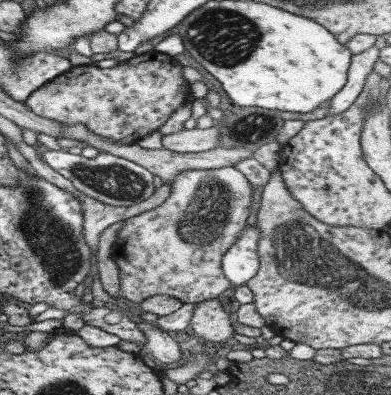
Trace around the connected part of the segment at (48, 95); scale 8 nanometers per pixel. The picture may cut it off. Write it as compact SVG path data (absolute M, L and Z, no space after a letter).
M147 51L106 69L92 64L73 65L66 72L33 90L23 103L30 112L40 118L59 124L83 124L86 130L96 136L109 138L120 144L132 144L164 124L181 104L187 102L189 92L190 87L182 77L182 67L174 57L161 52Z

